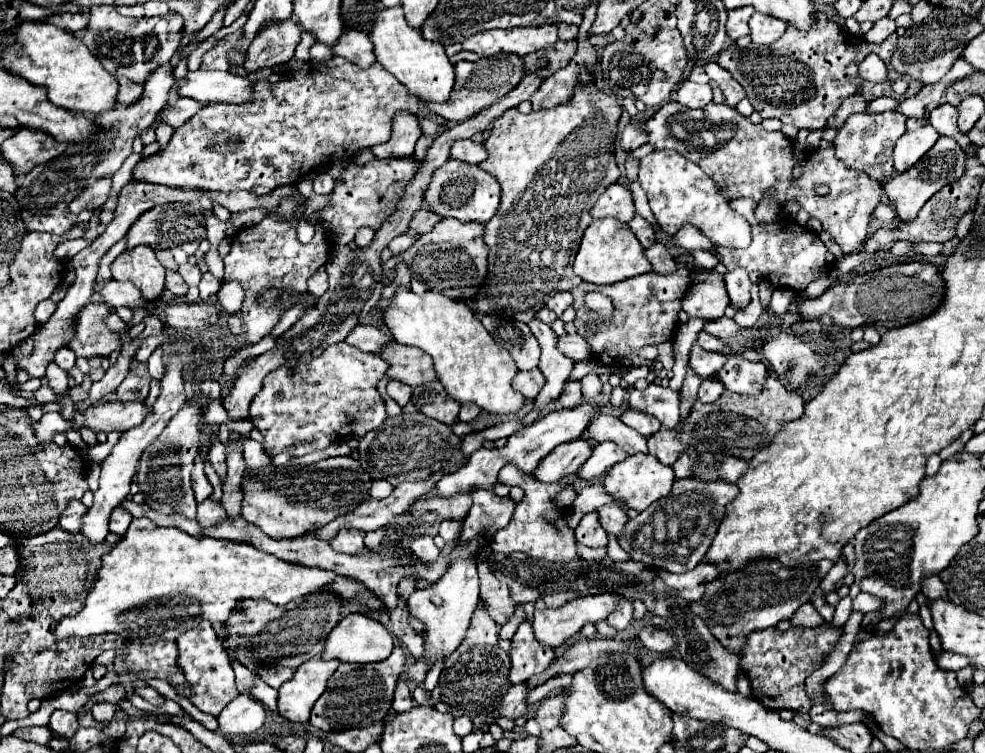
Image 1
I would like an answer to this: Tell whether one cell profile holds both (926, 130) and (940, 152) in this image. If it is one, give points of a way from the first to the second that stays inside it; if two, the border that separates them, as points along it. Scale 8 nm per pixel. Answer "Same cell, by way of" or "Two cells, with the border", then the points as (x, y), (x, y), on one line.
Two cells, with the border (896, 174), (904, 173), (915, 165), (925, 153), (929, 152), (929, 149), (935, 145), (940, 136)

